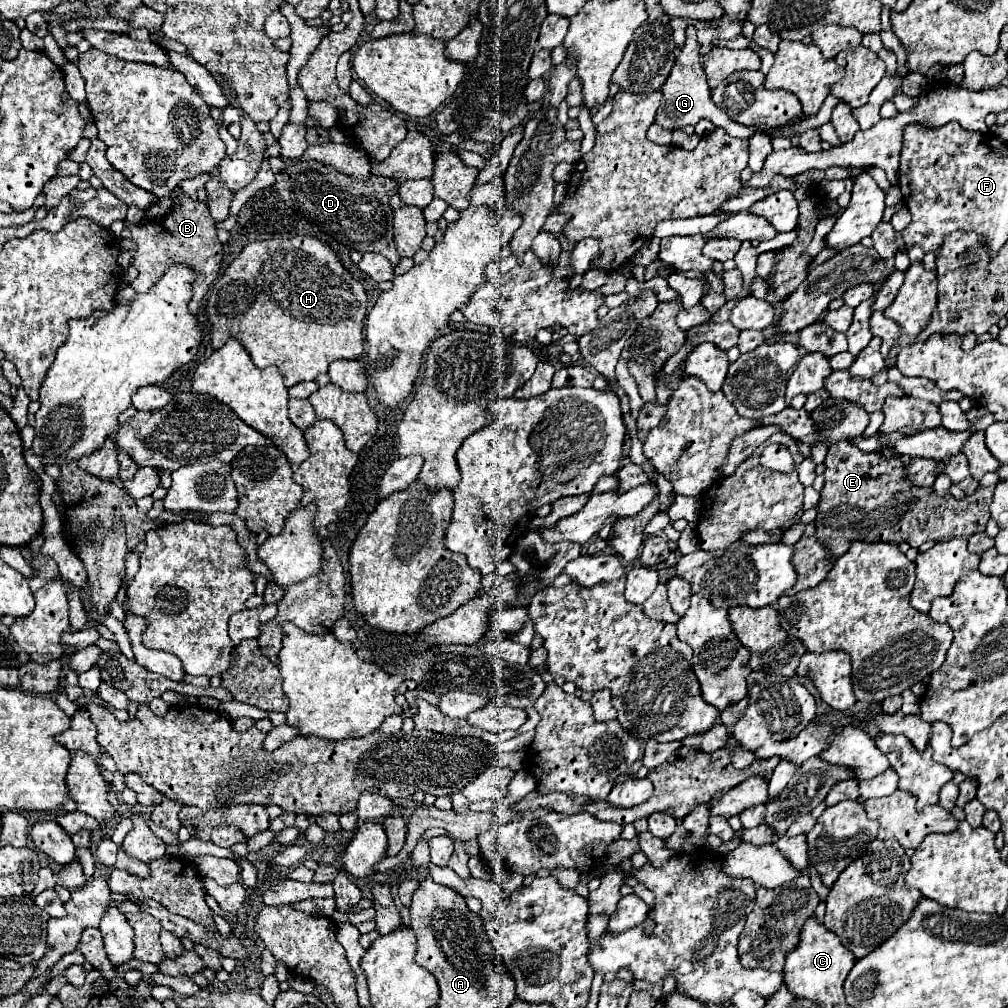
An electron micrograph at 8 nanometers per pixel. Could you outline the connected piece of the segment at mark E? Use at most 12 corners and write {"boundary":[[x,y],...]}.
{"boundary":[[830,445],[816,533],[920,547],[982,533],[988,503],[916,487],[900,457]]}

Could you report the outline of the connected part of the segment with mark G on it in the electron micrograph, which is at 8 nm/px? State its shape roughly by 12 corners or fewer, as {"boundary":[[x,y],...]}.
{"boundary":[[696,29],[668,81],[656,123],[682,129],[710,119],[732,137],[754,135],[712,103]]}

